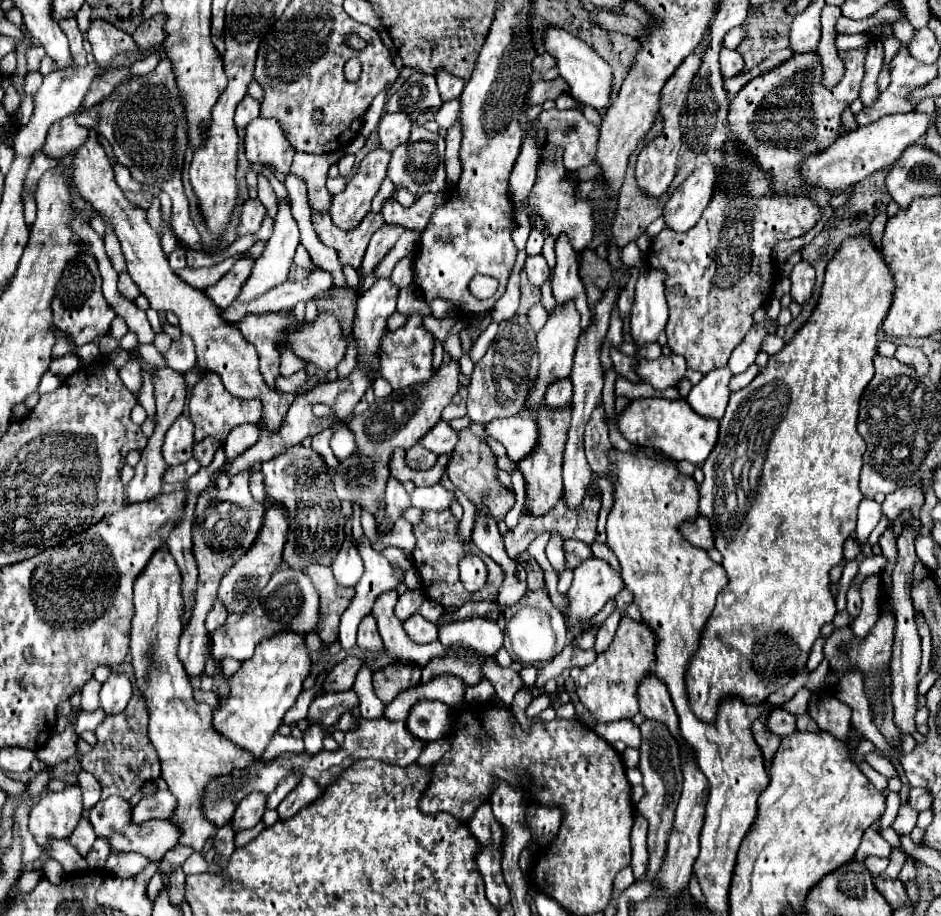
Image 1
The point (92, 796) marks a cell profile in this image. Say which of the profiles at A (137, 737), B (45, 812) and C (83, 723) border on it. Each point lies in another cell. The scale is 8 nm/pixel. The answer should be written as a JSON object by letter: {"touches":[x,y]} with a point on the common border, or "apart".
{"A":{"touches":[95,778]},"B":{"touches":[82,798]},"C":"apart"}

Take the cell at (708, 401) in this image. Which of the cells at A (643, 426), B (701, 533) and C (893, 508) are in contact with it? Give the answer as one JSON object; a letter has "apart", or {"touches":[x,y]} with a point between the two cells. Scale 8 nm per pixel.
{"A":{"touches":[698,412]},"B":"apart","C":"apart"}

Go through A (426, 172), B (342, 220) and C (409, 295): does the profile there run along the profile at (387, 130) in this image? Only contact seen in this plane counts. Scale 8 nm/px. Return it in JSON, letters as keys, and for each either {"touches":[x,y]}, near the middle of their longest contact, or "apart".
{"A":{"touches":[407,139]},"B":{"touches":[384,148]},"C":"apart"}

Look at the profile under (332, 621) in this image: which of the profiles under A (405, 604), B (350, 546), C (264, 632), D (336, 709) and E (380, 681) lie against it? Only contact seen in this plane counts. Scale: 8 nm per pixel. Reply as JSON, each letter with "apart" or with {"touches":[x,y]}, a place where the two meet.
{"A":"apart","B":{"touches":[337,581]},"C":{"touches":[318,598]},"D":"apart","E":"apart"}

